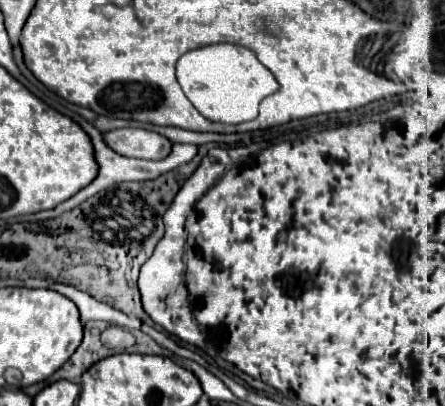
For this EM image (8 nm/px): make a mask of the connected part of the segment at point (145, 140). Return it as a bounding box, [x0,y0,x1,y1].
[105,127,171,159]

